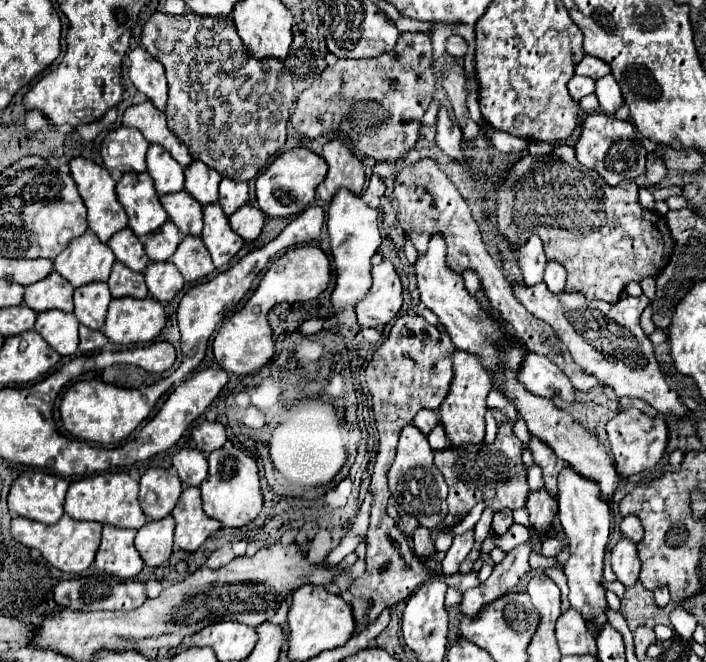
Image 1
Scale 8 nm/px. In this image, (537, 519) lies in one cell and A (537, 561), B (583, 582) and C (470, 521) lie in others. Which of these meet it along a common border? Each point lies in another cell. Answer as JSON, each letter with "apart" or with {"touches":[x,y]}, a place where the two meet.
{"A":"apart","B":{"touches":[556,505]},"C":"apart"}

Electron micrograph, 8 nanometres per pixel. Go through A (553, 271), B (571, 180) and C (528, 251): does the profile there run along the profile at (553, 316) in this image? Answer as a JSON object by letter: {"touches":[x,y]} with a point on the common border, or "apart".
{"A":{"touches":[549,288]},"B":{"touches":[590,299]},"C":{"touches":[532,285]}}

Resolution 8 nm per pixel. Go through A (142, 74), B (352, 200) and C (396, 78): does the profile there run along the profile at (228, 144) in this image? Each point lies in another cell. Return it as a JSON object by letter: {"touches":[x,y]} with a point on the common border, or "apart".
{"A":{"touches":[164,72]},"B":"apart","C":{"touches":[292,110]}}

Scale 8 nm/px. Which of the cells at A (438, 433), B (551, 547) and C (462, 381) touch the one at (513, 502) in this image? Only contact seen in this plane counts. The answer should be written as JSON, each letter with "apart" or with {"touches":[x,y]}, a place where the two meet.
{"A":{"touches":[443,449]},"B":"apart","C":{"touches":[466,444]}}

